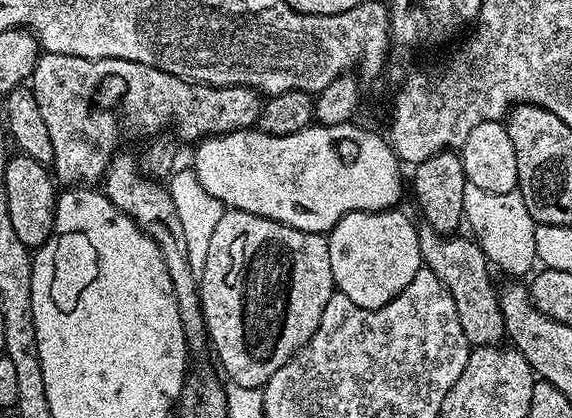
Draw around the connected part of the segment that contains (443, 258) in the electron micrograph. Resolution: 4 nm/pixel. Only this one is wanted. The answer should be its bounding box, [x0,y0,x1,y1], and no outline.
[418,223,505,346]

